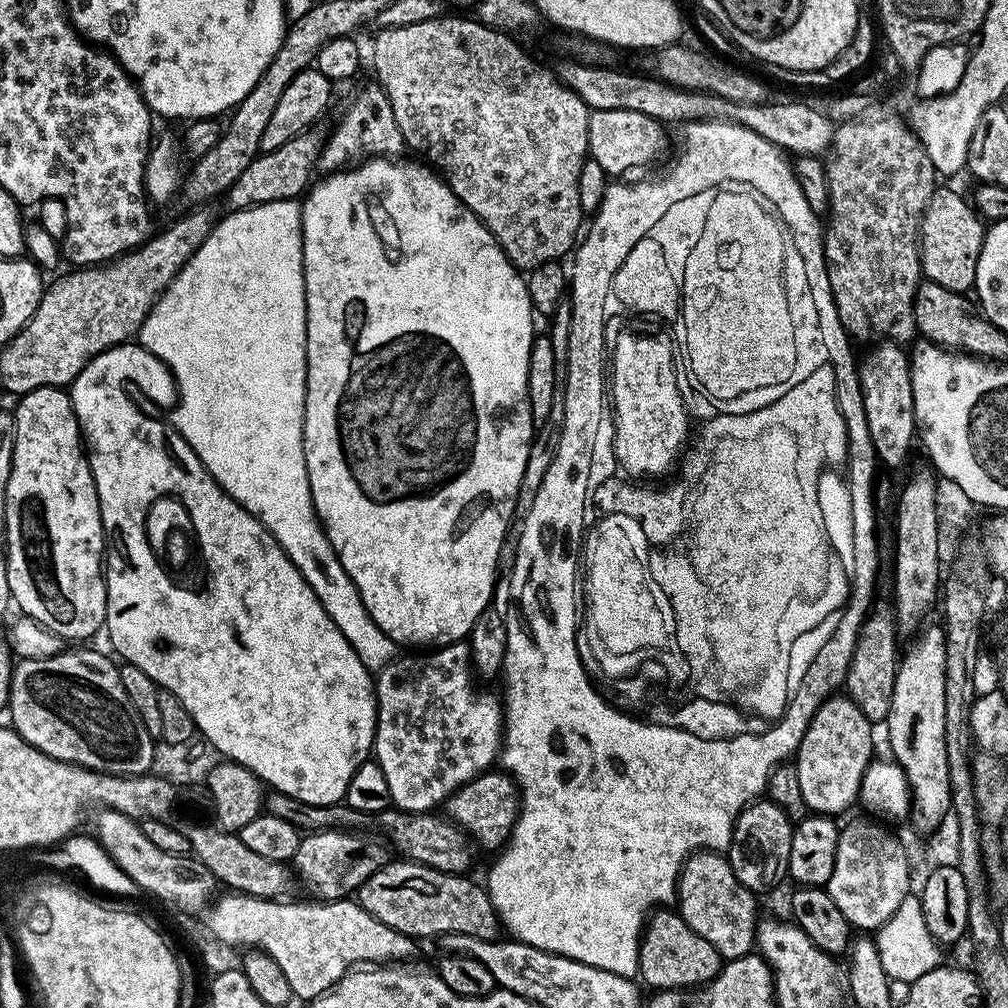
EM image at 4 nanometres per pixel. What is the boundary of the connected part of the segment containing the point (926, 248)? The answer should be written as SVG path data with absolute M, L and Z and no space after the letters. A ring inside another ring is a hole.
M937 187L920 217L918 243L920 266L927 279L946 286L946 290L967 293L976 283L976 267L982 254L986 224L967 199L952 188Z

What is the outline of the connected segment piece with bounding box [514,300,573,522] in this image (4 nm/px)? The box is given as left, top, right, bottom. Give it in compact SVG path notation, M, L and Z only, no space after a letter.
M568 300L560 302L554 313L550 316L550 329L548 335L551 338L554 349L554 389L550 402L550 413L546 416L544 423L537 427L533 437L530 457L527 458L526 471L522 476L522 483L519 486L518 498L515 500L514 518L522 522L533 509L535 495L542 486L542 479L545 478L546 470L550 462L557 454L558 446L561 444L562 430L565 428L565 406L566 406L566 382L569 381L569 336L572 333L572 303Z

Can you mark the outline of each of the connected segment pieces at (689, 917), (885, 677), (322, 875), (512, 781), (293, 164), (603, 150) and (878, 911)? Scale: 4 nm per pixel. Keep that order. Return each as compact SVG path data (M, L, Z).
M697 850L684 861L684 867L680 869L678 881L678 911L683 920L688 923L694 934L702 934L710 946L724 960L733 960L749 955L753 951L756 942L756 916L757 897L738 878L734 878L734 870L730 866L727 855L711 850Z
M877 599L873 603L871 612L860 627L854 654L850 658L848 673L842 685L848 699L854 702L854 706L858 706L858 710L862 710L862 714L866 714L866 718L874 726L883 725L890 714L890 702L894 698L894 678L902 655L901 649L896 649L896 613L893 605L885 600Z
M328 829L301 835L300 845L290 864L299 883L301 880L316 895L313 897L317 901L327 902L351 897L370 874L378 874L393 856L393 849L379 831Z
M485 770L476 779L462 785L446 801L447 808L447 819L454 824L460 825L479 847L481 844L486 851L495 853L497 850L503 849L504 845L507 844L508 838L512 834L512 828L516 825L516 819L520 813L520 787L516 785L516 779L503 770Z
M313 126L302 134L290 138L278 150L261 152L242 170L242 175L234 186L228 189L222 203L228 212L241 212L247 208L253 208L266 202L282 202L283 200L300 200L307 193L313 183L314 175L320 163L320 151L324 148L325 133L319 132L319 127Z
M592 112L588 131L588 151L591 159L602 166L610 178L620 178L623 172L644 168L660 156L664 148L665 125L659 120L637 112Z
M866 820L843 825L834 871L824 889L852 927L862 932L876 932L890 920L912 889L901 839L882 827L885 825Z

